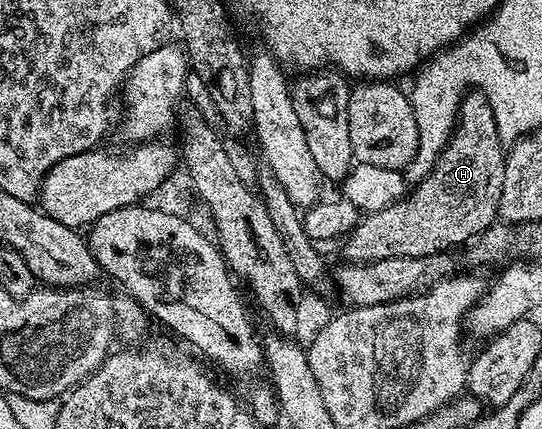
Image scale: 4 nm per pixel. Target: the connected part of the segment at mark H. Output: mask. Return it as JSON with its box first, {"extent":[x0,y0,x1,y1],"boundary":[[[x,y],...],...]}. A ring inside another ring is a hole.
{"extent":[341,89,506,263],"boundary":[[[471,89],[462,99],[458,109],[458,122],[432,172],[428,172],[428,176],[424,176],[424,180],[417,183],[405,198],[388,208],[366,214],[341,243],[342,254],[346,257],[343,259],[352,263],[379,262],[389,258],[427,258],[433,254],[453,251],[453,246],[462,246],[465,242],[473,243],[479,234],[499,221],[498,209],[500,192],[504,192],[505,163],[506,150],[498,135],[498,121],[492,104],[488,104],[480,90]]]}

